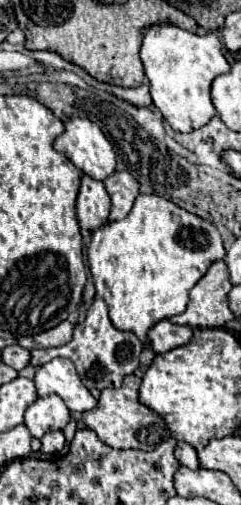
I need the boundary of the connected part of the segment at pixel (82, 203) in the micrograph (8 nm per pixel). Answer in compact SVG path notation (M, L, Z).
M83 173L77 195L77 219L81 231L93 231L105 225L109 209L111 209L111 199L109 193L105 191L105 185Z

